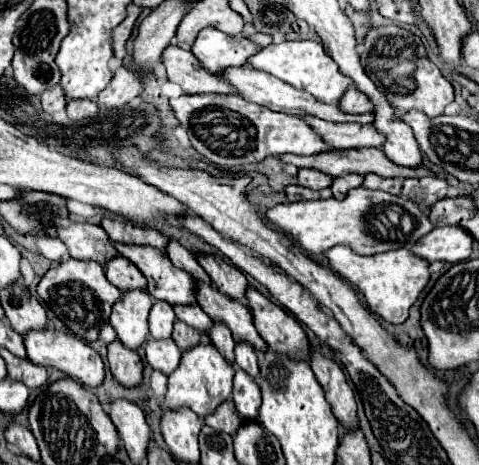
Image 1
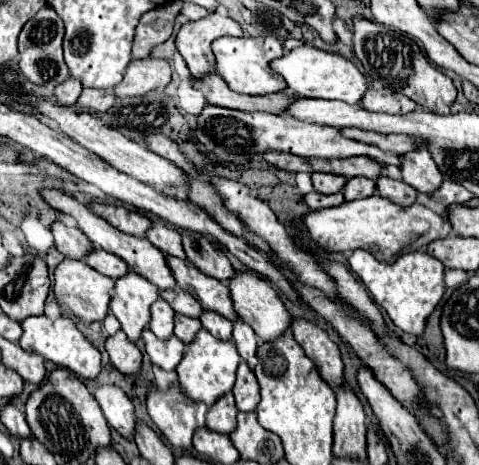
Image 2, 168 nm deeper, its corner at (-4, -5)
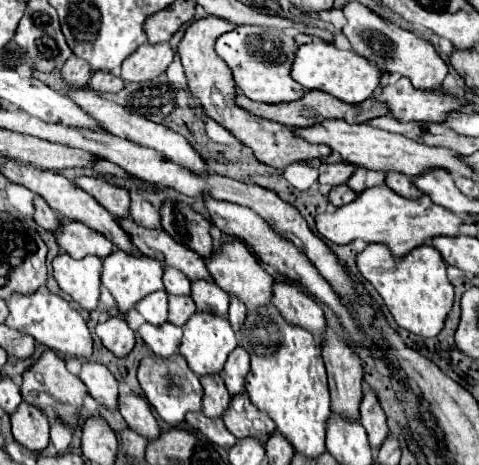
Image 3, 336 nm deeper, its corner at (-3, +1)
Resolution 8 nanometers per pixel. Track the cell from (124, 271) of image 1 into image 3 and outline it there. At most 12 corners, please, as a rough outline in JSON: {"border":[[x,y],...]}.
{"border":[[66,222],[54,232],[72,258],[106,258],[114,248],[100,232],[82,222]]}

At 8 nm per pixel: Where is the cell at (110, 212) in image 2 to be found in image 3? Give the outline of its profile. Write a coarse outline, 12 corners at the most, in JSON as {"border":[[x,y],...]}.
{"border":[[80,176],[74,182],[112,216],[128,216],[128,190],[104,178]]}

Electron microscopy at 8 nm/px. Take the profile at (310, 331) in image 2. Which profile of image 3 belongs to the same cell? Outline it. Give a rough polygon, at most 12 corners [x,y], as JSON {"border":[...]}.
{"border":[[274,282],[272,304],[290,324],[326,332],[320,304],[298,284]]}

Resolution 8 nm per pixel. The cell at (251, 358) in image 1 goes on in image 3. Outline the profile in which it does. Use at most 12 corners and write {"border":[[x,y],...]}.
{"border":[[236,296],[230,298],[228,320],[238,332],[246,318],[246,306]]}

